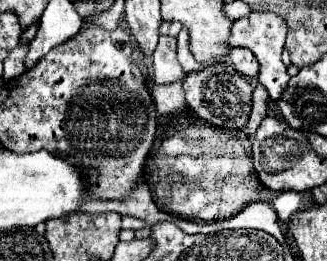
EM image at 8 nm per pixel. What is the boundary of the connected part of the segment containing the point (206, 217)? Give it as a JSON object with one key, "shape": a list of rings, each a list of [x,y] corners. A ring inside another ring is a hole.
{"shape":[[[189,125],[185,129],[179,129],[177,133],[173,133],[171,137],[163,139],[161,143],[157,143],[157,147],[153,149],[153,153],[147,159],[145,165],[145,179],[149,183],[151,189],[151,197],[153,201],[159,205],[159,209],[163,211],[163,191],[173,187],[169,193],[169,207],[171,213],[187,219],[187,221],[223,221],[229,219],[233,215],[237,215],[239,211],[243,211],[251,201],[265,201],[271,203],[277,195],[271,193],[269,189],[261,187],[261,181],[257,179],[255,171],[253,171],[253,163],[251,163],[251,141],[243,131],[225,131],[225,129],[217,129],[211,125]]]}

